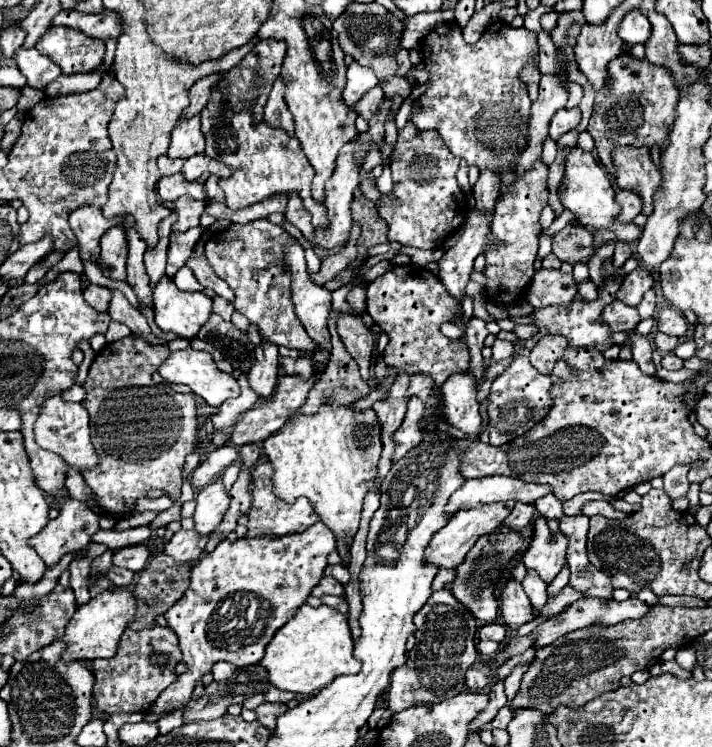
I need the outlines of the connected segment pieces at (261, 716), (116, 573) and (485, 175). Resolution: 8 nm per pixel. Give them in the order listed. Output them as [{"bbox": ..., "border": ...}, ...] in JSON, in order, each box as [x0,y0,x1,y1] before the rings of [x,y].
[{"bbox":[256,702,288,730],"border":[[[264,702],[262,706],[256,708],[258,722],[260,722],[264,728],[274,730],[274,728],[276,728],[276,716],[282,716],[286,710],[288,710],[288,706],[282,704],[282,702],[274,702],[274,704]]]},{"bbox":[108,566,134,586],"border":[[[112,566],[112,570],[108,572],[108,578],[114,582],[114,586],[128,586],[134,582],[134,572],[126,570],[126,568]]]},{"bbox":[474,168,500,212],"border":[[[480,168],[480,180],[474,186],[476,208],[484,212],[492,212],[498,194],[500,194],[500,174],[490,168]]]}]

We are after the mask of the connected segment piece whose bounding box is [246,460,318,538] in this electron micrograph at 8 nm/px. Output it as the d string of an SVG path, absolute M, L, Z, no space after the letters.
M260 460L252 470L252 508L248 512L248 534L246 534L248 538L264 534L276 534L276 536L296 534L304 532L308 526L318 522L318 516L312 504L308 504L308 500L296 500L296 504L284 504L280 498L276 498L272 492L270 478L272 478L272 466L266 460Z

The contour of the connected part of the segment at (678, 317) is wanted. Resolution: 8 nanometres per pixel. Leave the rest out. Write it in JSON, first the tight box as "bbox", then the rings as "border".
{"bbox":[658,306,688,336],"border":[[[664,306],[658,316],[658,330],[670,336],[684,336],[688,330],[688,322],[676,308]]]}

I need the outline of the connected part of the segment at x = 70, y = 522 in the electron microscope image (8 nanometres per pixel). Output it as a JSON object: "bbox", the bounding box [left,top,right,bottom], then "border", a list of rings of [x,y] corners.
{"bbox":[28,498,100,568],"border":[[[64,498],[58,502],[60,504],[60,516],[56,520],[50,520],[46,524],[46,528],[32,536],[32,540],[28,540],[28,544],[40,554],[40,558],[44,560],[44,564],[50,568],[50,566],[56,566],[56,562],[66,554],[66,552],[72,552],[72,550],[78,550],[82,546],[88,546],[90,544],[90,538],[92,534],[96,534],[100,528],[98,528],[98,514],[92,512],[86,504],[74,500],[74,498]]]}

